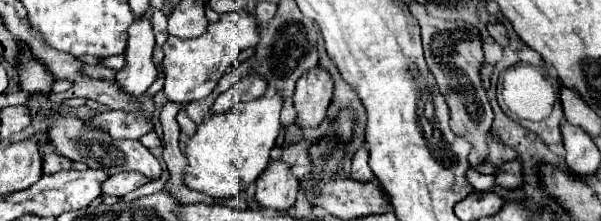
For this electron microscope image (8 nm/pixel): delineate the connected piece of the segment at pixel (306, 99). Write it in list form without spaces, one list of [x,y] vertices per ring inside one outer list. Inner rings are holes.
[[[316,66],[316,70],[308,70],[308,74],[298,78],[292,100],[302,128],[318,128],[324,122],[332,92],[332,76],[322,66]]]

